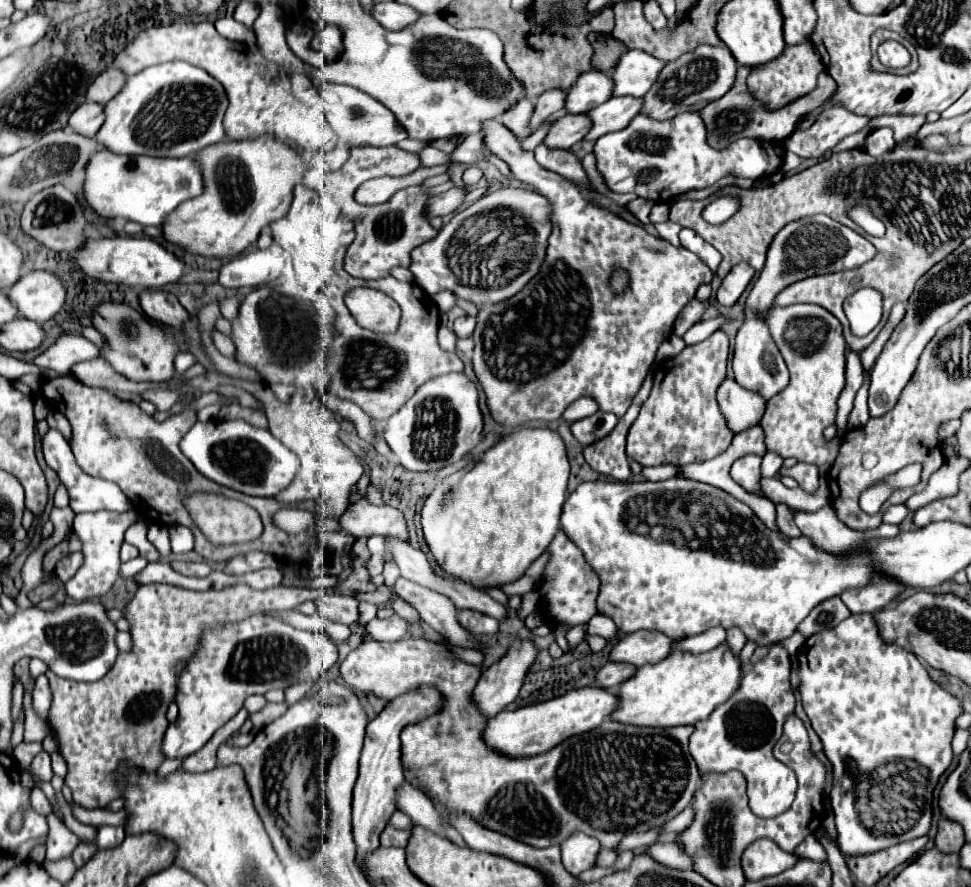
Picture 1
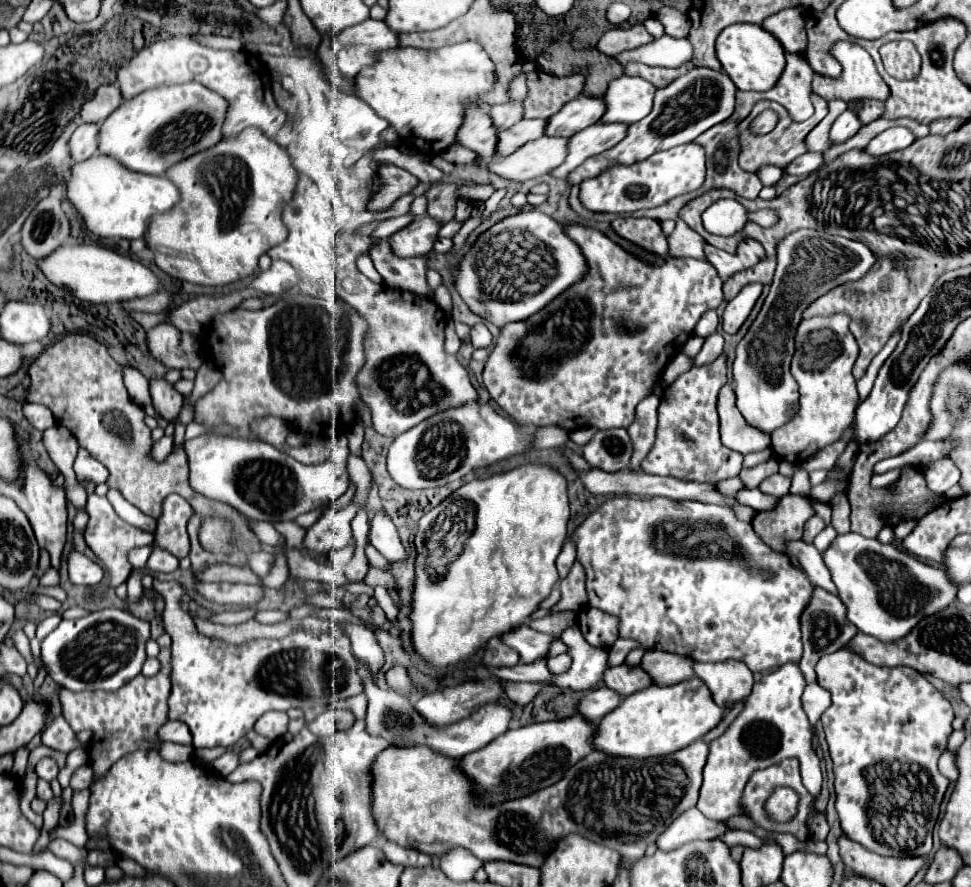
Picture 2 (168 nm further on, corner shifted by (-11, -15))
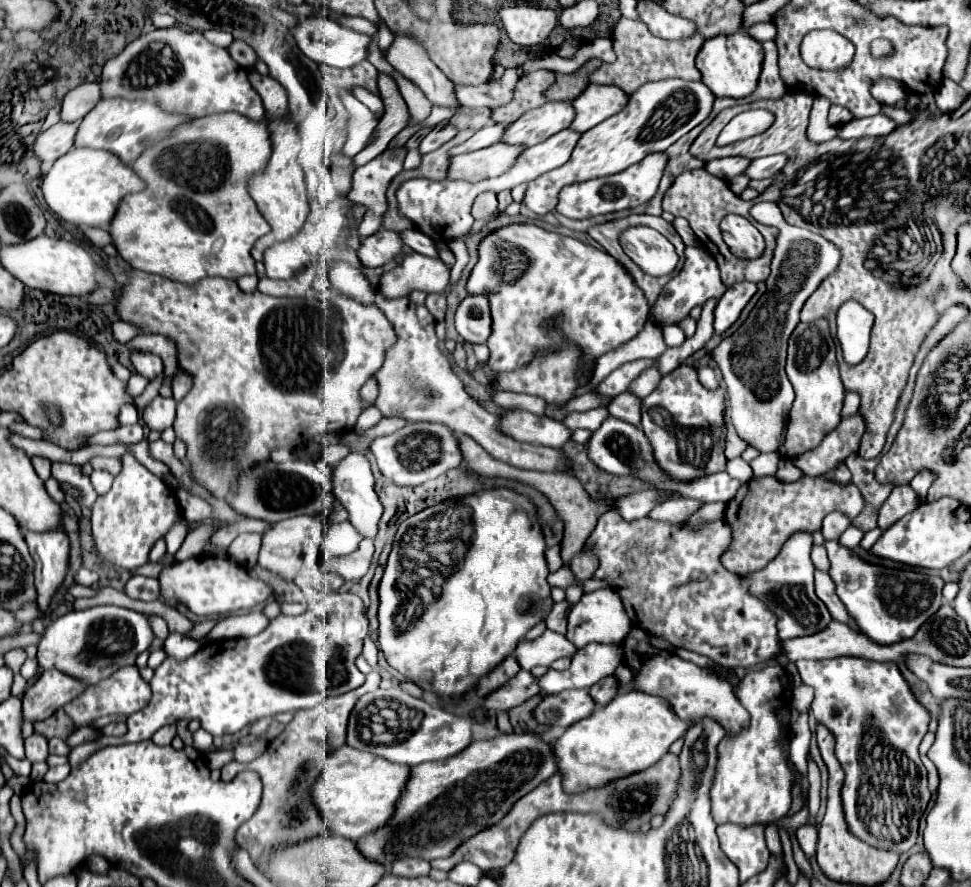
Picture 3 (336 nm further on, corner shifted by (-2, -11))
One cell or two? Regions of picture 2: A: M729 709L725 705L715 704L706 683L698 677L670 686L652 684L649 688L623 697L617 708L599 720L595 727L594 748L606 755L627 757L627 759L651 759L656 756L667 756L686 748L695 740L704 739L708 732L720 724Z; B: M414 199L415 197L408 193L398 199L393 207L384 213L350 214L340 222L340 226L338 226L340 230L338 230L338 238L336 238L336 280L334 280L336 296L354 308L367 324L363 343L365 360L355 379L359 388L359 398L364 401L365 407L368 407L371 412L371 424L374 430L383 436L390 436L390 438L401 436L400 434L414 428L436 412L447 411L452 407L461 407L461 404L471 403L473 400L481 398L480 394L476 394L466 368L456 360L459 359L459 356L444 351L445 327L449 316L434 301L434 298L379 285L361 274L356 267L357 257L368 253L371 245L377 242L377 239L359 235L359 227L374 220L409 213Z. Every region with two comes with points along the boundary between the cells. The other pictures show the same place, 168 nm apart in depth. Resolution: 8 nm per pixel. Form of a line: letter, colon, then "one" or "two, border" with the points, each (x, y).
A: one
B: one

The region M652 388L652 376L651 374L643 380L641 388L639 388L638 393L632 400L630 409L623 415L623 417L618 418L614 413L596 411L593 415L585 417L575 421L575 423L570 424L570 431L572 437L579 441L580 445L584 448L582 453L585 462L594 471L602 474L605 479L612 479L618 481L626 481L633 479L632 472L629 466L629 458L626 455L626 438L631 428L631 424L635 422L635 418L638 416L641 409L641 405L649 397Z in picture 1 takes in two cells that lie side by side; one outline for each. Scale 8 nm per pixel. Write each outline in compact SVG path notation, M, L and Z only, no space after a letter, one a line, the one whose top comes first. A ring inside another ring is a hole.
M650 374L643 380L641 388L631 402L630 409L623 417L619 418L614 432L611 432L610 436L605 437L600 442L583 449L585 462L591 469L602 474L605 479L618 481L633 479L628 462L629 458L626 455L626 438L631 424L635 422L635 418L639 414L641 405L649 397L651 388L652 376Z
M597 410L593 415L570 424L570 431L572 437L579 441L583 448L587 448L610 436L618 422L619 418L614 413Z

